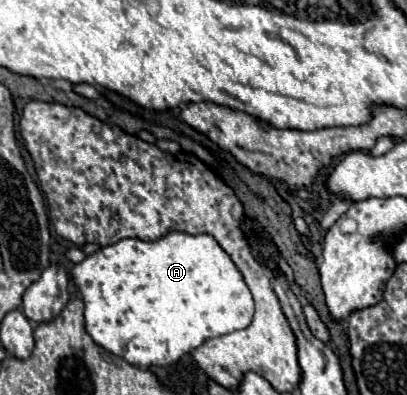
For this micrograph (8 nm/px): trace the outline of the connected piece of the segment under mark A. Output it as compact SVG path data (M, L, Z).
M172 232L156 242L124 238L74 264L70 276L84 302L86 332L104 350L136 366L174 364L180 356L198 348L204 340L246 328L254 314L254 300L242 280L242 274L230 256L208 234L190 236L184 232Z

